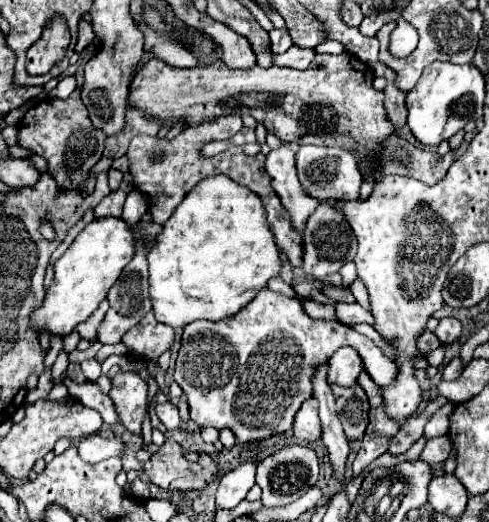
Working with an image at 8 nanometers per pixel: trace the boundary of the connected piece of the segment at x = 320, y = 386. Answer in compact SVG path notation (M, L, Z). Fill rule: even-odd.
M329 361L315 367L315 375L311 375L311 383L313 383L313 397L319 401L319 417L323 427L321 441L329 449L329 459L333 463L335 473L339 475L339 479L343 479L343 467L347 463L347 455L351 447L337 417L335 397L331 393L331 387L327 385L327 365Z

